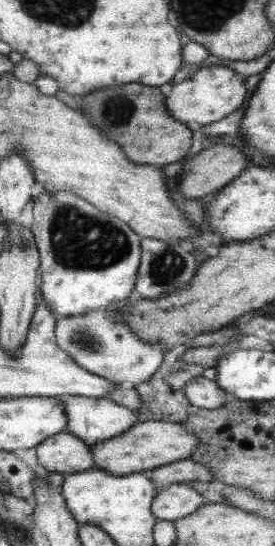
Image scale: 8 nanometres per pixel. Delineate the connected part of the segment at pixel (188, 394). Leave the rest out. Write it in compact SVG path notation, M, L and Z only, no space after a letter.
M192 377L182 387L184 399L190 402L193 410L218 409L227 399L226 392L216 384L216 380Z

